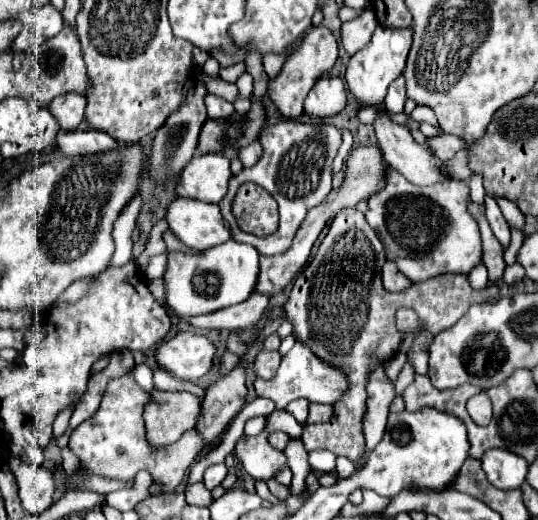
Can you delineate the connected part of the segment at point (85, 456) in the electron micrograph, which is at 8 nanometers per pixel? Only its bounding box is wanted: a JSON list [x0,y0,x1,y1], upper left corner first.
[69,369,203,493]

